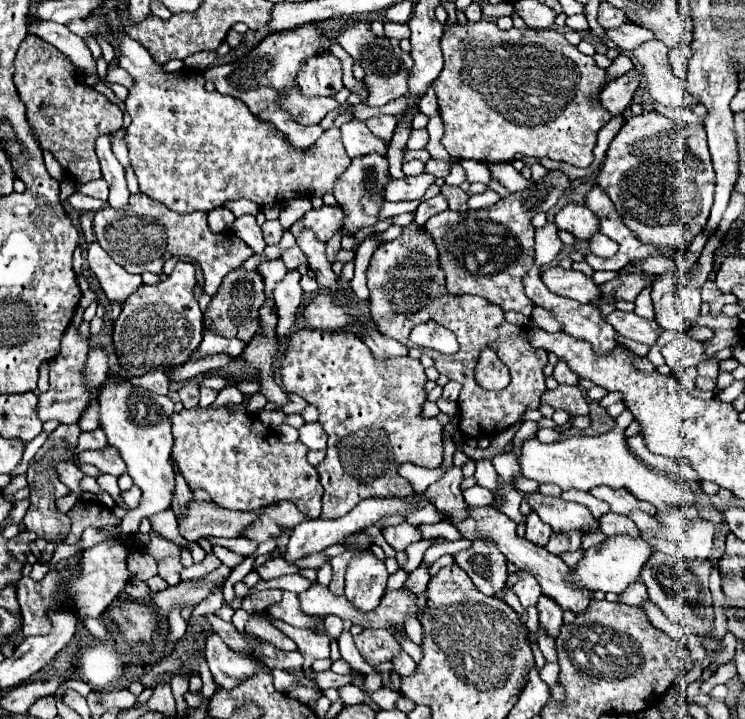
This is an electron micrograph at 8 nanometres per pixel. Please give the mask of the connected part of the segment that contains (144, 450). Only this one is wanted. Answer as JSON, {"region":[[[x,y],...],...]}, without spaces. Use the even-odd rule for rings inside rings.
{"region":[[[106,380],[100,390],[98,404],[100,404],[100,426],[108,436],[108,444],[120,452],[120,456],[128,466],[130,478],[142,490],[140,506],[130,510],[118,524],[120,534],[134,534],[138,532],[138,524],[142,518],[168,510],[172,504],[176,472],[170,460],[174,444],[170,416],[174,414],[174,402],[168,396],[158,396],[146,392],[144,388],[134,388],[128,382],[114,384],[112,380]]]}

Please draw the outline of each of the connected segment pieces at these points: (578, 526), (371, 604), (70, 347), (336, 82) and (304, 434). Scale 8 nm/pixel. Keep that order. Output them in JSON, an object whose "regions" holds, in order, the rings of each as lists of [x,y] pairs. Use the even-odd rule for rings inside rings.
{"regions":[[[[540,492],[530,494],[530,506],[556,534],[590,534],[598,526],[598,520],[588,512],[588,508],[564,502],[558,496],[544,496]]],[[[370,550],[354,556],[346,570],[346,598],[360,612],[376,610],[386,590],[386,580],[388,572],[384,562],[376,560]]],[[[70,324],[70,328],[64,332],[60,354],[50,362],[50,390],[40,394],[38,398],[40,400],[38,416],[42,422],[58,420],[60,424],[76,424],[80,416],[84,414],[84,406],[90,406],[92,402],[96,402],[96,398],[88,396],[88,382],[84,382],[86,358],[88,358],[88,342],[80,340],[76,326]]],[[[334,54],[308,58],[296,84],[304,96],[336,96],[342,90],[342,66]]],[[[318,422],[304,424],[300,430],[300,442],[306,444],[310,450],[324,450],[326,448],[326,432]]]]}

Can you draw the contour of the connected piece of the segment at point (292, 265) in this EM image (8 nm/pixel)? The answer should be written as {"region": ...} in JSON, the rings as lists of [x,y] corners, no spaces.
{"region":[[[294,246],[294,248],[286,250],[286,252],[282,252],[282,256],[280,256],[280,258],[284,260],[284,264],[286,264],[286,268],[288,268],[288,270],[296,270],[298,266],[308,264],[308,258],[304,256],[304,252],[300,252],[300,248],[298,248],[298,246]]]}

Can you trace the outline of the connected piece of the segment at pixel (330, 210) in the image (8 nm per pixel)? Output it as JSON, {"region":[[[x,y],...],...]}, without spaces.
{"region":[[[324,204],[320,210],[310,210],[310,212],[306,212],[306,214],[290,228],[290,232],[298,238],[300,232],[302,232],[304,228],[308,228],[308,230],[312,230],[312,232],[316,234],[316,238],[318,238],[320,242],[328,242],[328,240],[336,234],[336,230],[340,228],[342,218],[344,218],[342,208],[334,208],[334,206],[326,206],[326,204]]]}

